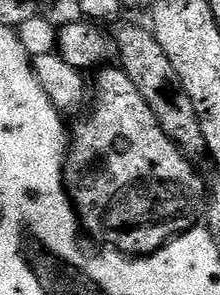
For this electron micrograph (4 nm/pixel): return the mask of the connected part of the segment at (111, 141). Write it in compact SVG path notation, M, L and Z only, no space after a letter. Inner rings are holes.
M106 66L97 76L94 88L92 84L94 109L72 128L68 140L64 183L81 227L85 231L87 228L102 243L99 245L109 246L131 257L148 256L199 223L199 213L197 216L193 206L186 200L201 205L204 192L198 189L198 180L190 173L189 166L185 164L187 161L180 155L180 149L172 143L168 134L164 134L152 110L144 98L140 98L136 86L132 86L128 74L121 67Z

